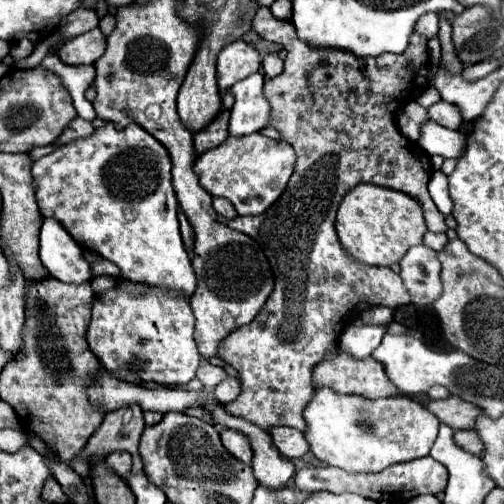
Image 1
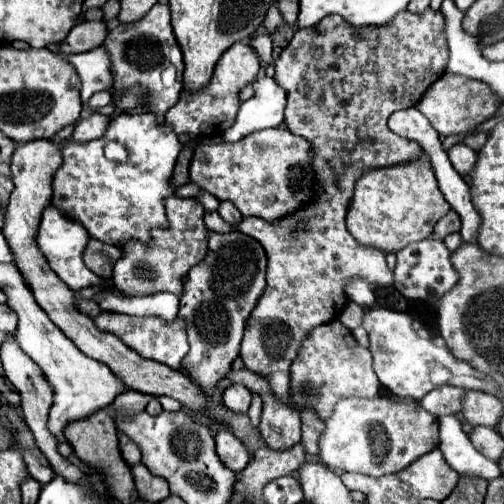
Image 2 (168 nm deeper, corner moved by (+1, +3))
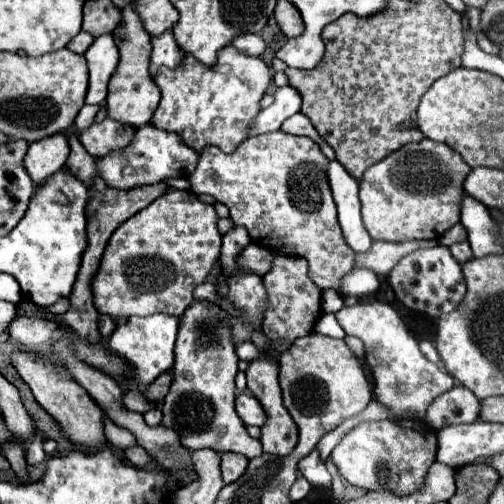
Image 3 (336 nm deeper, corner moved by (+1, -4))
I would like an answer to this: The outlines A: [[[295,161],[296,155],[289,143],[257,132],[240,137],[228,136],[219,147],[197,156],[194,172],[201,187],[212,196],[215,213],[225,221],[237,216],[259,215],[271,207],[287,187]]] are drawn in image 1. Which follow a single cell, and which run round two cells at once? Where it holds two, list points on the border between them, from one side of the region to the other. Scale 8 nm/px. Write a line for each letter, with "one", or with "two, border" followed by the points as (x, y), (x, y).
A: two, border (212, 196), (223, 196), (233, 206), (237, 215)

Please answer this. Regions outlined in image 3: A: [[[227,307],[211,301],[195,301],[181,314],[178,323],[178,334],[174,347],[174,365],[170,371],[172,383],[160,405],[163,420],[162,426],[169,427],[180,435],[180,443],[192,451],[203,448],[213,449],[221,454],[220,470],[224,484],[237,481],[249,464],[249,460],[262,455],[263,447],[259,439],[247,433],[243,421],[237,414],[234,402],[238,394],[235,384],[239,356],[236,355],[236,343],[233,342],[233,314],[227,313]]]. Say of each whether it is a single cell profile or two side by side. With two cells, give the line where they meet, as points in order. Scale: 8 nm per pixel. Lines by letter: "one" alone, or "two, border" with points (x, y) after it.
A: two, border (220, 453), (232, 450), (244, 454), (249, 459)

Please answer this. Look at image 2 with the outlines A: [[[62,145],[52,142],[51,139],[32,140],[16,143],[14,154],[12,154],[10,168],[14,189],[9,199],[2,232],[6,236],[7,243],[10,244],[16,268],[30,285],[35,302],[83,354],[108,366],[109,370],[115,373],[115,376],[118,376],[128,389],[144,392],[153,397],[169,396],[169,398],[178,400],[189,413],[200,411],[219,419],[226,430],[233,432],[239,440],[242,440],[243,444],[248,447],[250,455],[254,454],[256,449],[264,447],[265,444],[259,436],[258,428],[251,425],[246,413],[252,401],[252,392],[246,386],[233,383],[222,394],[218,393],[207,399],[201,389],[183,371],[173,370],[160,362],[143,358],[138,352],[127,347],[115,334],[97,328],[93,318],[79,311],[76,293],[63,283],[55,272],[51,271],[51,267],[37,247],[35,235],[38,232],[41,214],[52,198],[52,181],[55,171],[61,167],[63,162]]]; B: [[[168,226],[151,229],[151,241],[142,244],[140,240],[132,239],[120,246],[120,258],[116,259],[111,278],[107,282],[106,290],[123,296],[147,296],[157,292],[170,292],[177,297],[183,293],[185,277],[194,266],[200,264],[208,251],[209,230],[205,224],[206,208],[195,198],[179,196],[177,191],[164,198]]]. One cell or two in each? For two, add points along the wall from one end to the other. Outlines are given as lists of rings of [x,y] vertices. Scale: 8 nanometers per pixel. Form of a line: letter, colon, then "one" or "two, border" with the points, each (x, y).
A: two, border (221, 394), (221, 402), (226, 407), (232, 411), (245, 413)
B: one

